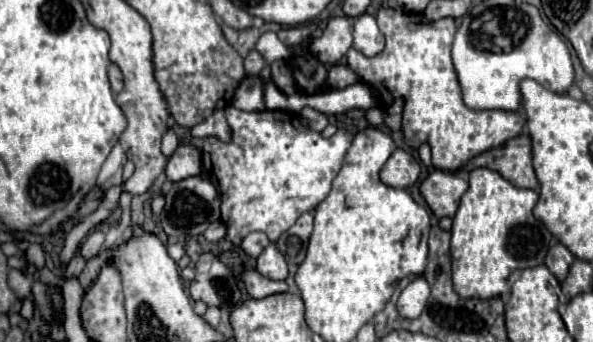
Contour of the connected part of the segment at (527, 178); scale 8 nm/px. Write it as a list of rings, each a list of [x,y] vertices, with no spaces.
[[[521,134],[517,138],[511,138],[499,148],[487,150],[473,158],[467,166],[463,166],[461,172],[471,172],[473,168],[489,168],[499,172],[505,180],[515,184],[517,188],[539,188],[533,164],[531,164],[531,136]]]

